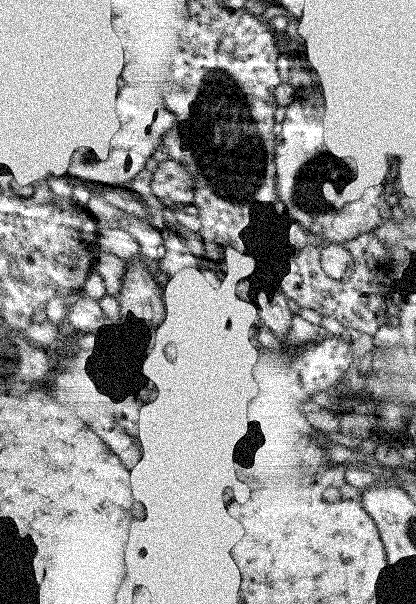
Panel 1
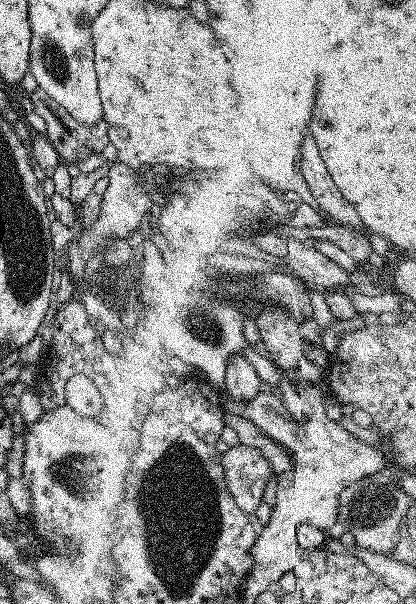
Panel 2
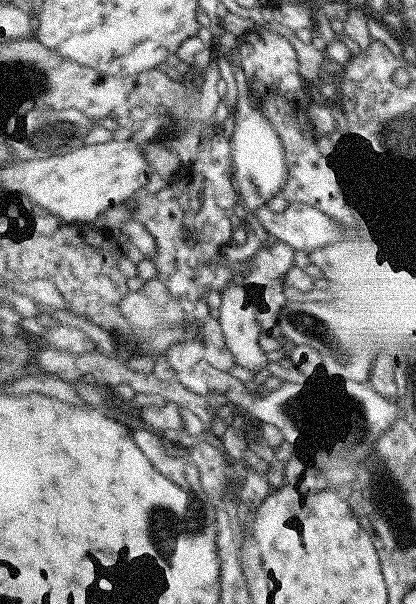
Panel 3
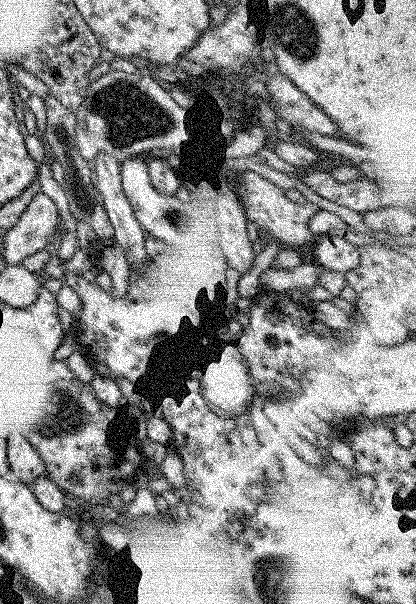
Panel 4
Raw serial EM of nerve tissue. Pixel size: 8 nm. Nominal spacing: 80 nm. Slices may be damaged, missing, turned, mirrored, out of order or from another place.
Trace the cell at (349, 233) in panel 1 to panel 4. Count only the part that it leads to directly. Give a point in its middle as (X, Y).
(123, 334)

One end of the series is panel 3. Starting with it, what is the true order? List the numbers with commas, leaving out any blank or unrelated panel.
3, 4, 2, 1

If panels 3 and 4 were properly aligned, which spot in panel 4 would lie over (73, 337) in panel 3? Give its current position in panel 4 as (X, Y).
(408, 224)

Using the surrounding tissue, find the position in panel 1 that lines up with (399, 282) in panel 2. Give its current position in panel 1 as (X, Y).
(38, 359)

